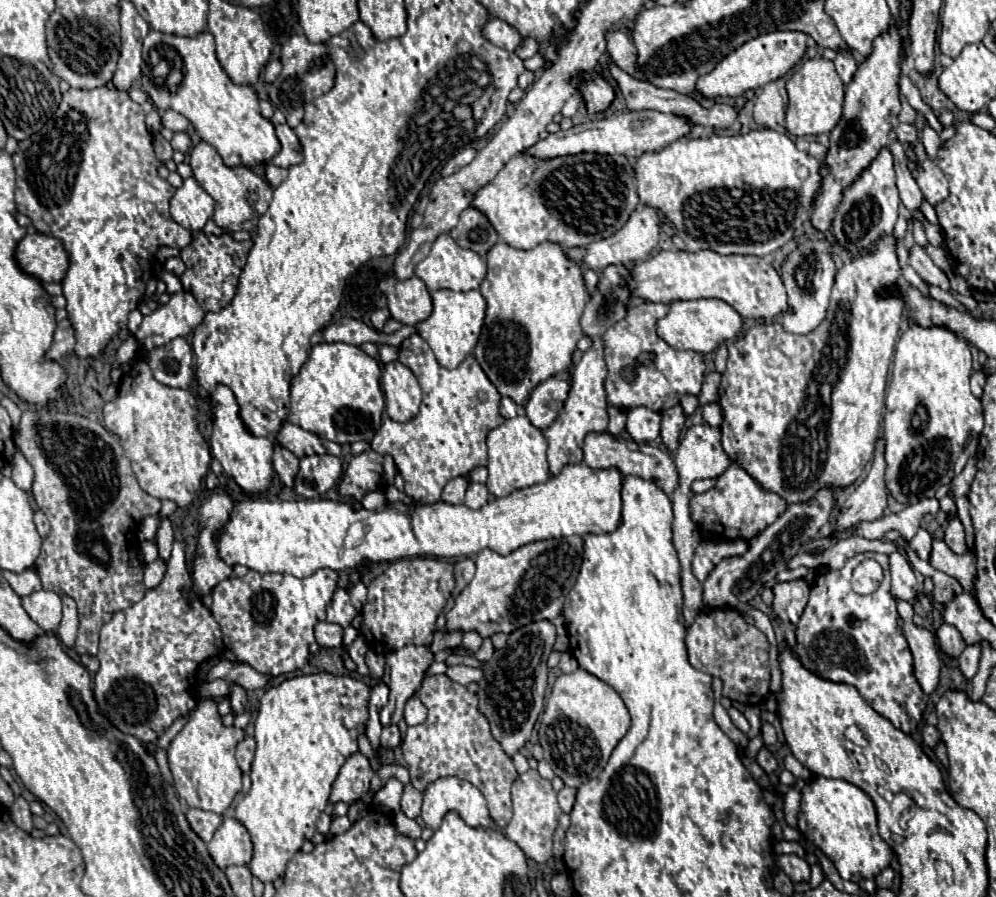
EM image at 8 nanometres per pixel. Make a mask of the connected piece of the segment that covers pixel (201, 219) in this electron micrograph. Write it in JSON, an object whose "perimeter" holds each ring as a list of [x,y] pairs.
{"perimeter":[[[194,178],[184,180],[184,184],[170,198],[172,220],[190,232],[202,230],[206,220],[212,218],[212,210],[214,210],[214,200]]]}

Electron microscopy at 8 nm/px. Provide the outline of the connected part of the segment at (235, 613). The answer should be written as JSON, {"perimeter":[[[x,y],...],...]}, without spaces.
{"perimeter":[[[322,568],[308,578],[296,578],[290,574],[260,574],[248,570],[242,578],[226,578],[212,592],[212,616],[220,624],[224,644],[236,654],[242,664],[252,666],[258,672],[280,676],[300,670],[308,660],[308,646],[314,642],[314,626],[326,618],[326,606],[338,588],[338,574],[330,568]]]}

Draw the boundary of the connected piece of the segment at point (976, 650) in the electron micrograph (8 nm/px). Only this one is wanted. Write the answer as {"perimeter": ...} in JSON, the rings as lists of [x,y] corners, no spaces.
{"perimeter":[[[966,646],[966,650],[960,654],[958,664],[960,664],[960,672],[964,674],[966,680],[972,680],[974,674],[978,672],[978,660],[980,660],[980,646]]]}

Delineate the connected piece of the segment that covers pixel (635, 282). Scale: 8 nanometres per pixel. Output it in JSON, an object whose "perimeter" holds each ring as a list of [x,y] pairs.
{"perimeter":[[[660,250],[656,256],[634,262],[630,266],[630,294],[648,302],[662,302],[670,304],[674,300],[696,300],[696,298],[718,298],[730,304],[740,316],[744,318],[762,318],[772,320],[778,314],[784,314],[788,310],[788,298],[784,284],[778,276],[778,272],[758,256],[722,256],[710,250],[700,252],[684,252],[684,250]]]}

